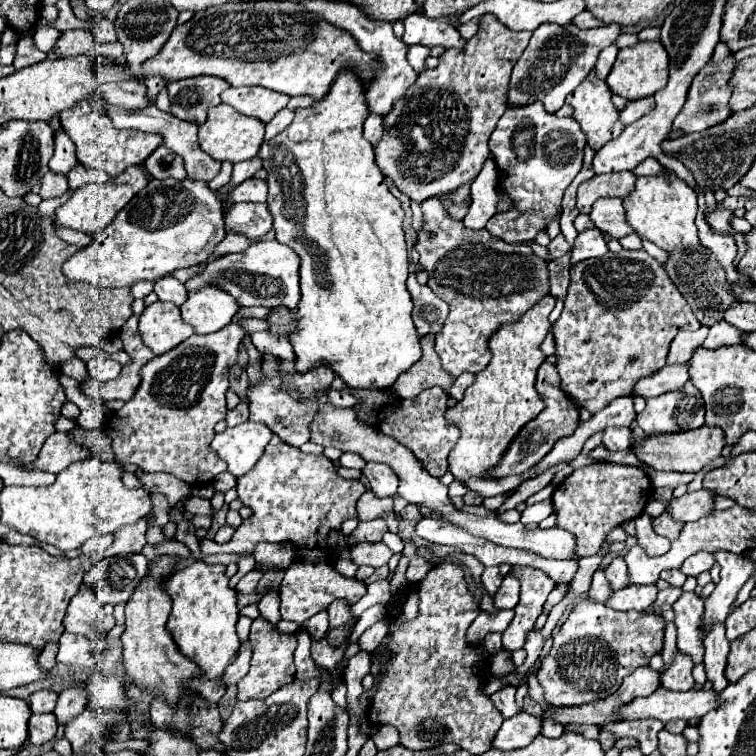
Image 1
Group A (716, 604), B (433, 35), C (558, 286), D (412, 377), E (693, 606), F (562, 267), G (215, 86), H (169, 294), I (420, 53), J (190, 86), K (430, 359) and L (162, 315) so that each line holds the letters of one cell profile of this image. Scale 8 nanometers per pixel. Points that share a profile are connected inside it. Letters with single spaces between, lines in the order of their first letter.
A
B
C F
D K
E
G J
H
I
L

